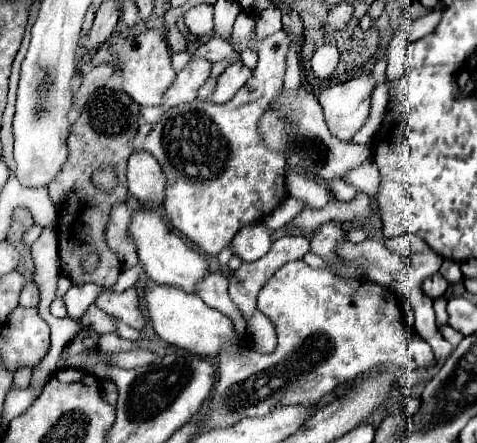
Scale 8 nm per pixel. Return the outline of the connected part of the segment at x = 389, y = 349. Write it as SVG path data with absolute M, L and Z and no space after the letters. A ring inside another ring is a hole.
M291 261L283 265L259 293L259 311L269 317L277 331L277 347L273 353L257 353L245 345L243 321L237 305L229 297L229 278L221 273L207 275L199 281L195 293L211 307L231 317L237 331L237 347L231 353L219 355L219 379L215 387L215 395L211 401L211 411L207 417L207 425L215 427L231 427L245 417L261 417L275 407L281 405L311 405L319 401L323 395L331 393L337 385L349 383L361 373L373 369L411 369L415 365L413 355L407 343L407 331L403 327L403 311L399 307L399 299L375 285L371 281L357 279L341 279L329 273L327 269L313 269L305 261Z

